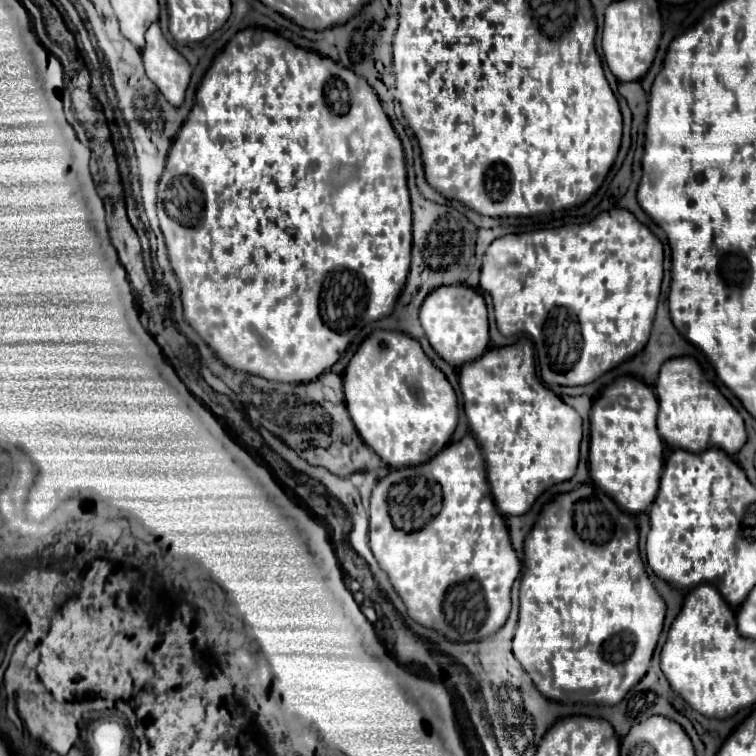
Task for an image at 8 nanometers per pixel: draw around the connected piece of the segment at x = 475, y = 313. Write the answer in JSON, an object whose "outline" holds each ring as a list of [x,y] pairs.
{"outline":[[[446,285],[434,289],[424,299],[424,305],[420,309],[420,323],[432,349],[452,367],[460,367],[468,361],[474,361],[486,351],[490,343],[484,297],[468,285]]]}

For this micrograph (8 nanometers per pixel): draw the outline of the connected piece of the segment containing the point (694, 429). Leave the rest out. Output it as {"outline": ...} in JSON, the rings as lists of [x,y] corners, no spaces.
{"outline":[[[676,357],[662,365],[656,383],[658,393],[658,431],[660,437],[678,449],[700,453],[710,447],[720,447],[728,455],[734,455],[746,443],[744,419],[730,405],[730,401],[704,377],[696,359]]]}

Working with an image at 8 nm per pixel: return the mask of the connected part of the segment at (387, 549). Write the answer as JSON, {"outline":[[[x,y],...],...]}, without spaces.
{"outline":[[[466,435],[464,439],[450,443],[446,449],[442,449],[432,461],[426,463],[424,475],[418,467],[408,467],[408,469],[394,471],[394,479],[396,483],[392,485],[390,475],[384,477],[372,491],[370,549],[376,561],[380,563],[380,567],[388,573],[390,583],[394,585],[396,593],[400,595],[400,599],[408,609],[408,615],[416,623],[436,629],[438,633],[450,637],[450,641],[454,639],[452,635],[458,635],[458,633],[462,635],[462,639],[468,639],[468,641],[474,637],[476,631],[478,633],[474,639],[484,639],[496,633],[506,623],[510,613],[510,589],[516,577],[520,575],[520,559],[512,549],[504,517],[498,513],[492,501],[490,485],[486,481],[484,457],[474,437]]]}

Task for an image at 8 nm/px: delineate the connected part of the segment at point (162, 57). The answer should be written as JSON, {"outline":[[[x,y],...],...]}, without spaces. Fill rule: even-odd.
{"outline":[[[152,23],[146,33],[146,47],[142,51],[148,79],[160,89],[166,101],[174,107],[184,103],[184,93],[190,83],[190,63],[164,39],[160,25]]]}

